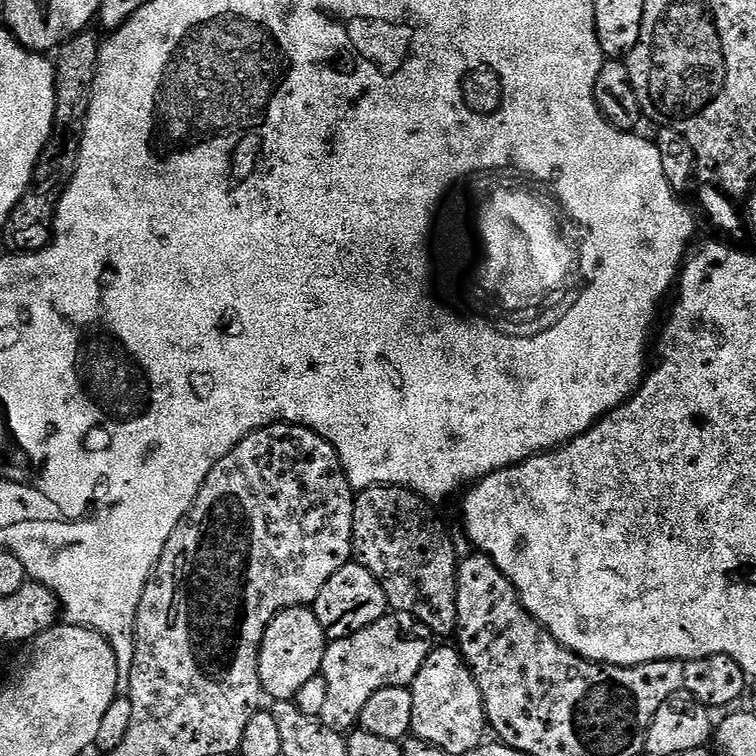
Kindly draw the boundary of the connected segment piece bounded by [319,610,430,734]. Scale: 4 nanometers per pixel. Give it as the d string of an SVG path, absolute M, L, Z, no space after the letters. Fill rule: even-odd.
M392 610L378 618L378 622L366 626L366 630L331 641L325 647L324 661L320 667L326 678L328 697L319 720L330 726L330 730L351 733L357 727L366 702L370 702L378 690L412 685L430 651L427 639L424 625L410 614Z

